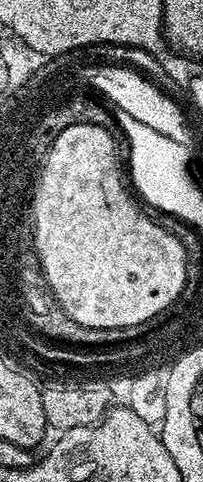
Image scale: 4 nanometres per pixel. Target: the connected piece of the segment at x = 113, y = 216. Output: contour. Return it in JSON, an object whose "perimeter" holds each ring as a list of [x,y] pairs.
{"perimeter":[[[71,125],[59,133],[57,139],[53,141],[48,155],[42,160],[42,166],[35,176],[36,183],[34,179],[34,186],[30,191],[30,227],[34,232],[34,250],[39,259],[40,268],[53,297],[59,303],[59,308],[64,311],[64,314],[71,317],[77,328],[86,325],[99,325],[100,327],[132,325],[135,319],[151,317],[152,311],[159,310],[163,302],[168,302],[170,296],[175,294],[180,280],[186,279],[186,253],[183,251],[178,237],[170,234],[166,229],[156,227],[155,218],[149,217],[148,219],[147,213],[149,214],[149,212],[147,210],[140,211],[141,204],[139,202],[132,203],[133,192],[126,182],[125,172],[123,170],[120,172],[120,169],[122,169],[122,163],[115,157],[115,143],[106,129],[100,128],[98,125]]]}

